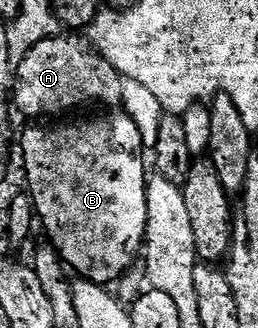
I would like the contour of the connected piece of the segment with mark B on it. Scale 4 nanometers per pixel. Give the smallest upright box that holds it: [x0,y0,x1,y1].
[21,113,147,285]

